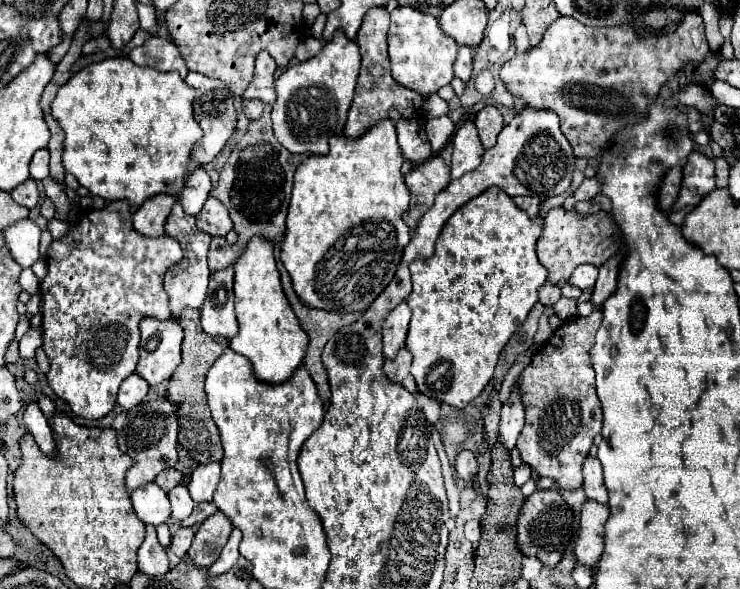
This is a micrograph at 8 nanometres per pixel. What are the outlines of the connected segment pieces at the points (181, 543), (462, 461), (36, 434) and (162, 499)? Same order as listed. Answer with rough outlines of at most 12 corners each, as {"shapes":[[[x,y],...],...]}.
{"shapes":[[[180,527],[170,549],[182,559],[194,537],[192,527]],[[460,451],[454,465],[464,483],[478,475],[478,459],[472,451]],[[38,403],[24,409],[24,425],[44,453],[54,451],[52,431]],[[156,483],[132,491],[138,519],[158,527],[170,517],[168,495]]]}

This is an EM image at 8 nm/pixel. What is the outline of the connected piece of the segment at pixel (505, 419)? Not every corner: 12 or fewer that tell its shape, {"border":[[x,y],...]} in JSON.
{"border":[[516,383],[502,405],[500,441],[510,451],[524,427],[524,403]]}

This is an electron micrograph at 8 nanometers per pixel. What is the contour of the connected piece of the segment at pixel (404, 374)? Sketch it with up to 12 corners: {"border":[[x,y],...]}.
{"border":[[406,347],[392,361],[384,361],[384,373],[410,393],[416,391],[410,373],[412,355]]}

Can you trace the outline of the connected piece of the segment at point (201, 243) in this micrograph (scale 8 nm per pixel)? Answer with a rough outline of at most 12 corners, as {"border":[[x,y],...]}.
{"border":[[176,203],[164,233],[182,259],[164,279],[172,317],[200,309],[208,291],[210,235]]}

